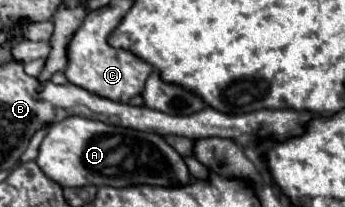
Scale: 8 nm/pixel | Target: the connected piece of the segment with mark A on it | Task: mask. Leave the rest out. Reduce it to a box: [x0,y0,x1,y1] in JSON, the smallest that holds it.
[39,116,189,186]

